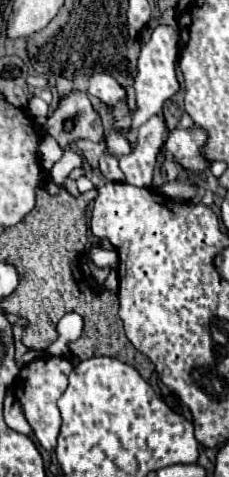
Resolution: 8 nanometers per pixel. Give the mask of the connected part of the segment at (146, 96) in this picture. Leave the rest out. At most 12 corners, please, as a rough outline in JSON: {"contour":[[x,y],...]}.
{"contour":[[155,27],[137,61],[137,131],[177,93],[179,29]]}

